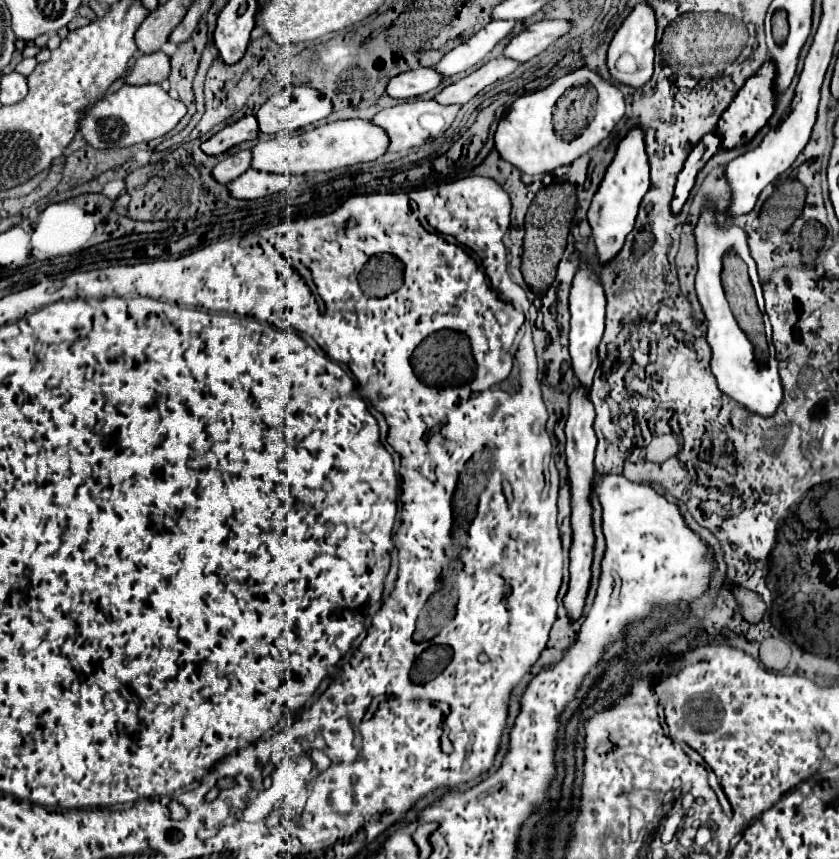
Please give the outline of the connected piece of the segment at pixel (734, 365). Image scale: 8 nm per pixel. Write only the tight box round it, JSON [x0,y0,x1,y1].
[694,207,782,417]

